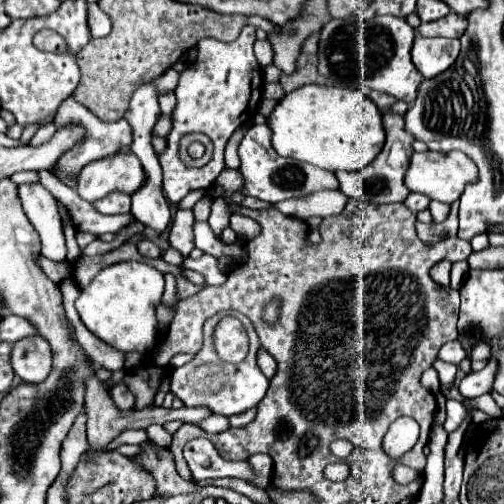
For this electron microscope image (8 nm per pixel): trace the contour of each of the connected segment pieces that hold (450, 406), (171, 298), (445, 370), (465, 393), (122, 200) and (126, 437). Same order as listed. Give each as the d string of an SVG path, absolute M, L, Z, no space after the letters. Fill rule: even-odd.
M448 399L446 409L448 409L448 419L446 419L446 423L444 423L444 429L446 429L448 433L452 433L452 431L456 431L456 429L460 427L460 423L464 421L466 409L464 409L462 401L454 401L454 399Z
M167 273L164 275L165 289L162 295L162 305L164 307L176 307L178 303L178 295L176 295L176 279L172 279L172 274Z
M436 359L432 367L438 371L438 375L440 375L440 383L442 383L442 385L452 385L454 375L456 375L456 371L458 371L456 365L446 363L446 361L442 361L442 359Z
M488 363L482 371L466 375L466 377L460 381L460 385L458 385L460 395L462 395L462 397L478 397L478 395L488 393L488 391L492 389L494 373L496 373L496 365L494 365L494 363Z
M110 193L110 197L102 197L102 201L92 203L92 207L102 215L130 213L130 195L128 193Z
M128 429L128 431L122 431L112 443L108 443L106 449L108 449L108 451L114 451L114 449L118 449L120 445L126 445L126 443L136 443L136 445L140 445L140 443L146 443L146 441L148 441L146 429Z

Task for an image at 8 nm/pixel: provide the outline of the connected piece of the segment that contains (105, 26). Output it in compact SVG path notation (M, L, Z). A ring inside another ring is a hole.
M88 3L88 25L94 37L106 37L112 29L110 17L96 3Z

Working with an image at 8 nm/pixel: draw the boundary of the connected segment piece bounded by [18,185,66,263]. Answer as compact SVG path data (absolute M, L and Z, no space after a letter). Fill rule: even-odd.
M20 185L18 191L22 207L40 235L42 255L56 263L66 261L66 241L56 199L42 185Z

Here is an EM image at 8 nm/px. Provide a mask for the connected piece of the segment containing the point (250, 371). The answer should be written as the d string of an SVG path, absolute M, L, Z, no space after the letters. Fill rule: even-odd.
M220 311L220 313L216 313L212 319L208 319L206 325L204 325L204 347L196 353L196 357L194 357L190 363L186 363L186 365L182 365L182 367L178 367L178 369L172 371L170 391L172 391L178 399L182 399L184 405L188 405L188 407L206 405L212 413L226 415L226 417L244 413L244 411L256 407L256 405L262 401L262 397L266 395L266 389L268 389L268 379L264 377L264 373L260 371L260 367L258 367L258 363L256 363L256 353L258 353L258 349L260 349L260 341L258 341L258 335L256 335L256 331L254 331L250 319L246 319L246 317L244 317L242 313L238 313L238 311ZM228 315L240 319L242 325L244 325L246 331L248 331L248 337L250 337L250 353L248 353L248 357L246 357L242 363L238 363L238 365L220 361L220 357L216 355L216 349L214 349L214 329L216 329L218 321L220 321L222 317L228 317Z

